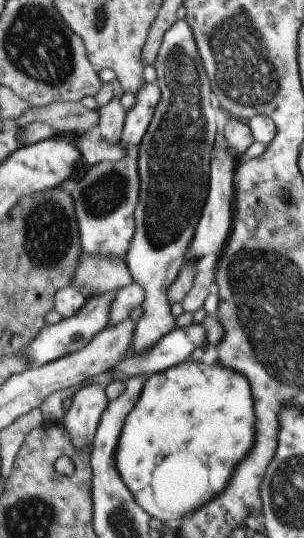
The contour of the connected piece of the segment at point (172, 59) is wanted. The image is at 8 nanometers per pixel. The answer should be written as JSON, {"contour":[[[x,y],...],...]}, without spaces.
{"contour":[[[185,18],[176,22],[165,32],[159,51],[154,58],[157,78],[162,91],[162,101],[157,106],[150,129],[147,130],[144,140],[139,145],[140,154],[140,199],[138,201],[137,233],[131,241],[129,253],[126,255],[127,265],[135,277],[146,289],[144,301],[144,314],[137,323],[137,331],[134,335],[133,350],[137,354],[145,354],[162,341],[177,328],[177,319],[171,313],[170,293],[171,285],[179,277],[187,253],[191,249],[191,241],[195,237],[197,223],[201,219],[201,213],[207,203],[210,187],[210,165],[212,162],[212,149],[215,147],[215,139],[219,133],[217,127],[217,111],[211,105],[211,93],[214,93],[208,71],[203,57],[200,54],[194,31]]]}

